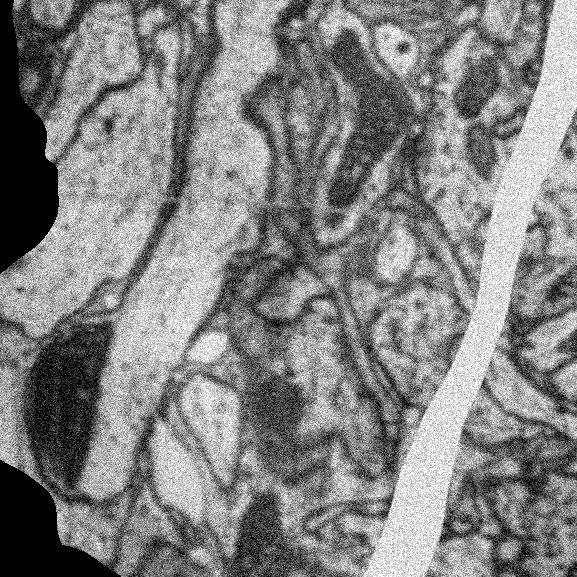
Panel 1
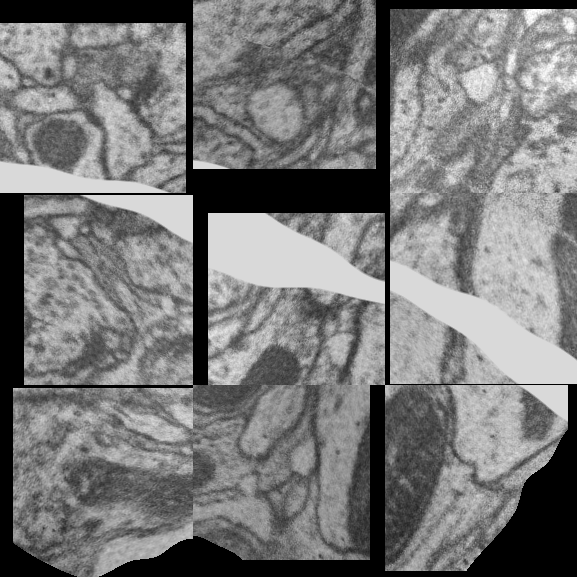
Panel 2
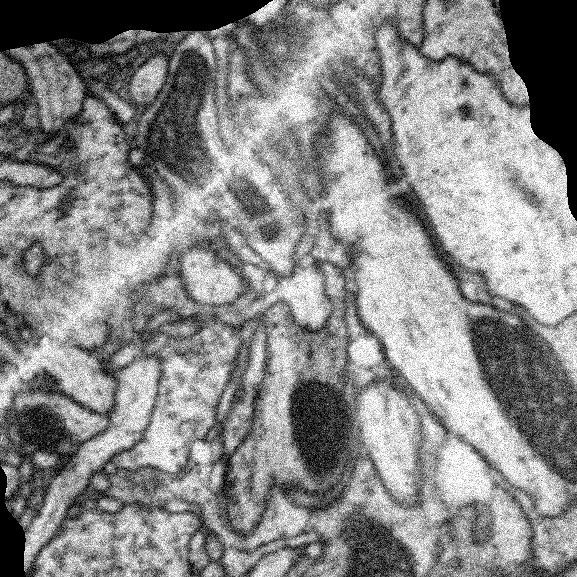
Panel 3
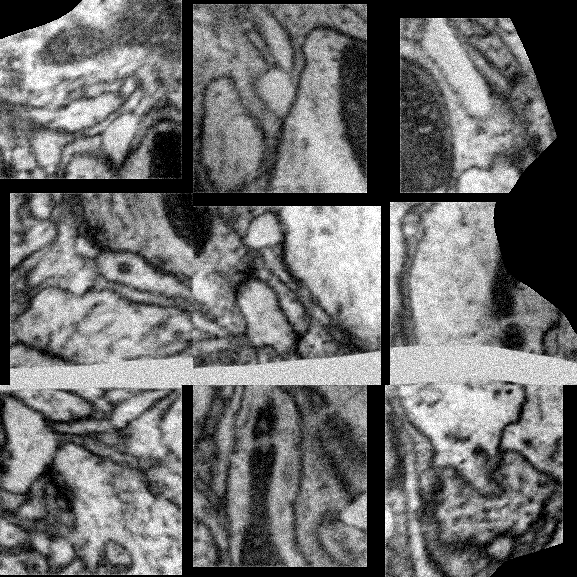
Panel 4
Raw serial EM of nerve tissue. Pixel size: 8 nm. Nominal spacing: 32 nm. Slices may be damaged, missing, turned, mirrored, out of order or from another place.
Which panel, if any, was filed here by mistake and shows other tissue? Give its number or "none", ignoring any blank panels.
none

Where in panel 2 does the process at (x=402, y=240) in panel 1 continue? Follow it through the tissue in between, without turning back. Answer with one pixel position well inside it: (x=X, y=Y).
(x=275, y=110)

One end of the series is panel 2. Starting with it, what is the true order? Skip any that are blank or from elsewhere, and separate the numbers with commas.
2, 4, 3, 1

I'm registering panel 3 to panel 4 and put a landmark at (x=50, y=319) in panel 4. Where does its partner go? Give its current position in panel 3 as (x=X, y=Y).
(x=168, y=442)

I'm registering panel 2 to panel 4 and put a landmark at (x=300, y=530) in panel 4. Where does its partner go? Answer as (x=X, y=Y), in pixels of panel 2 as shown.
(x=428, y=59)

